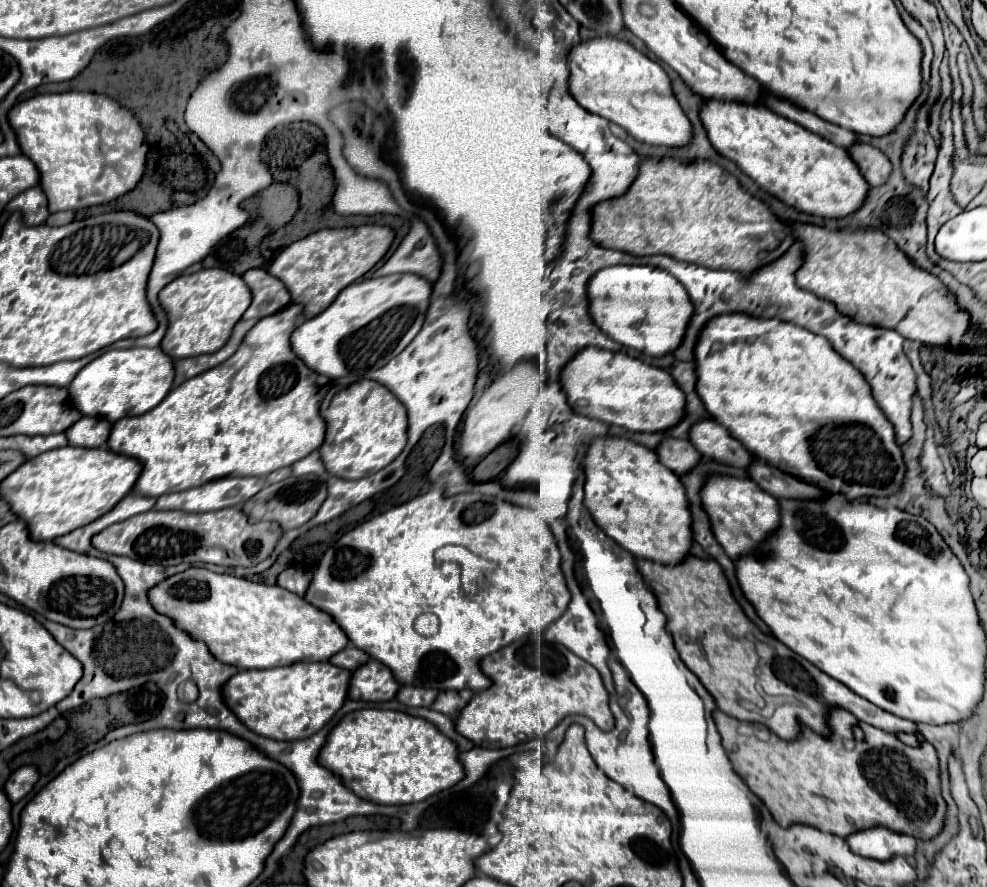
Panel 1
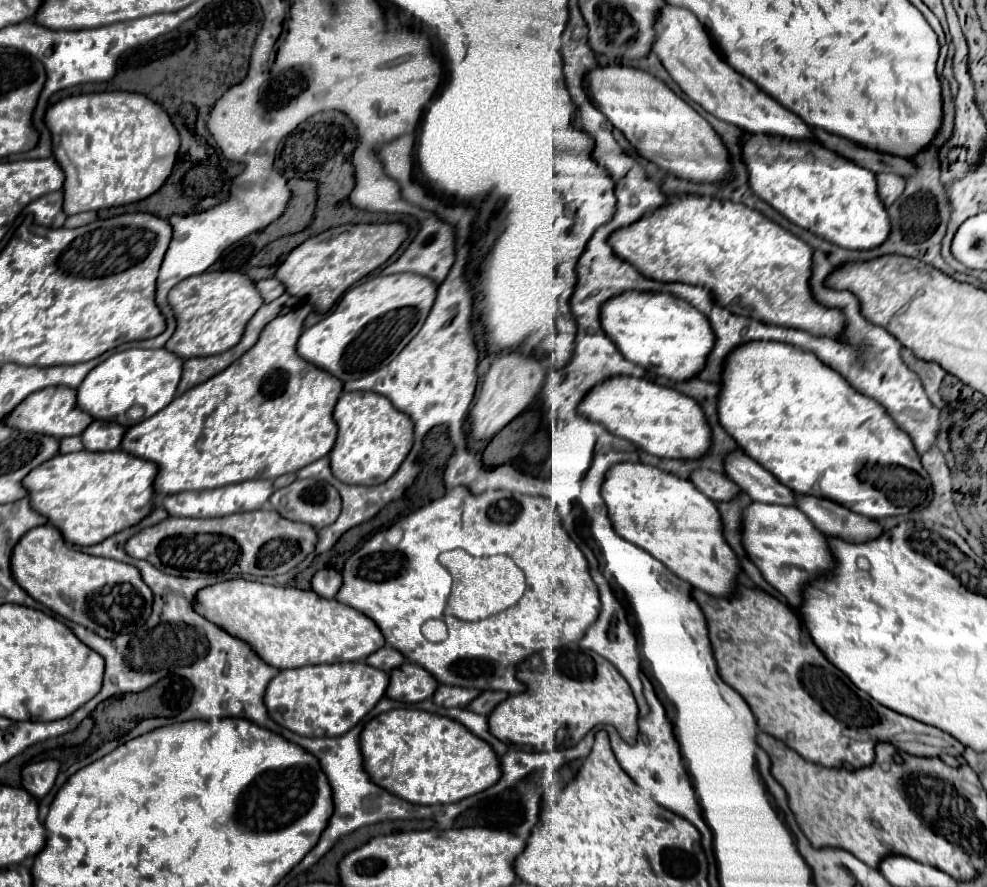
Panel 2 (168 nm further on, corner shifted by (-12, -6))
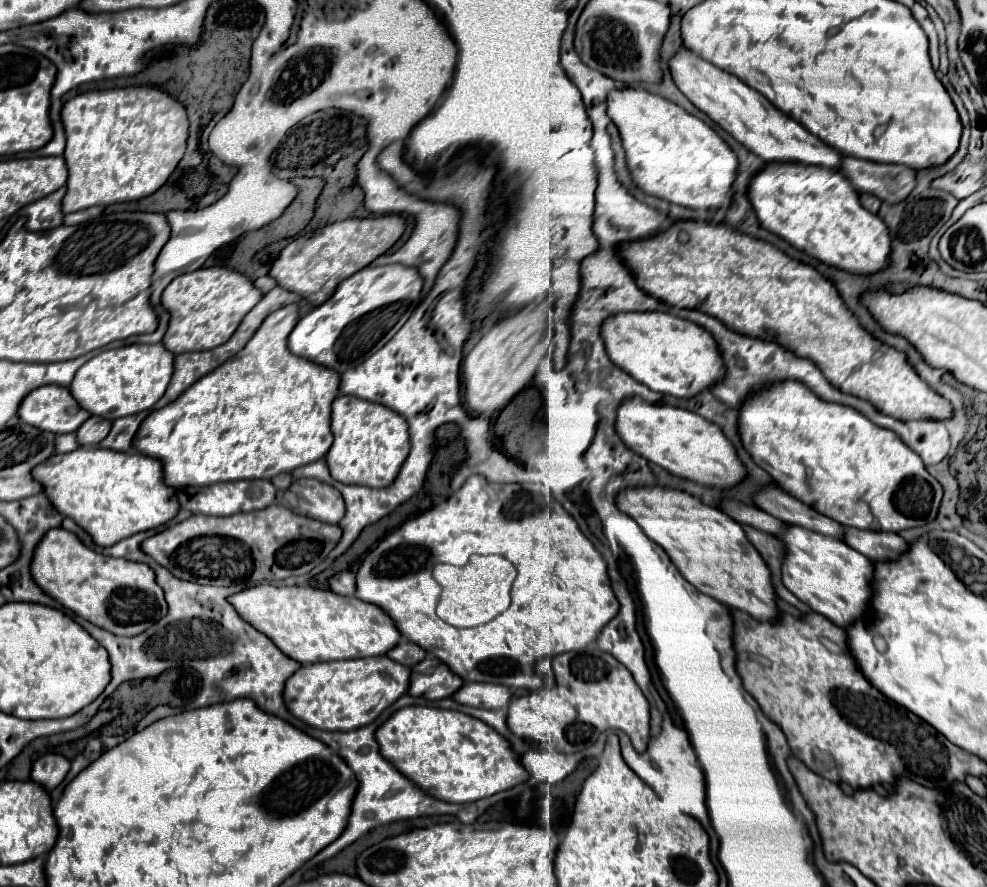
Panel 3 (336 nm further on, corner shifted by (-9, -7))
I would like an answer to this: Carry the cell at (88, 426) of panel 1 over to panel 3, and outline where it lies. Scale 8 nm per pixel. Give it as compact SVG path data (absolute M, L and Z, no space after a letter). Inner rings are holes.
M91 416L79 426L77 440L81 446L97 446L101 442L101 436L107 436L109 428L111 428L111 420Z

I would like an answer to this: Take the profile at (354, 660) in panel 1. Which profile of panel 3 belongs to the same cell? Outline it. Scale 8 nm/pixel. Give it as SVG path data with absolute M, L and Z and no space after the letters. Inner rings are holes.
M401 640L393 650L387 652L387 656L405 664L405 666L409 666L409 668L413 668L415 664L419 664L427 656L427 652L421 646L409 642L409 640Z

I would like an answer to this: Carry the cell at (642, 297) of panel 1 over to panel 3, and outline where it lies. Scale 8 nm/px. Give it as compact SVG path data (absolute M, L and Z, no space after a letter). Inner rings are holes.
M623 312L611 316L611 320L603 324L601 336L605 340L607 356L615 366L649 390L661 394L693 398L703 390L713 388L713 384L721 380L721 372L725 372L713 336L697 324L665 312Z

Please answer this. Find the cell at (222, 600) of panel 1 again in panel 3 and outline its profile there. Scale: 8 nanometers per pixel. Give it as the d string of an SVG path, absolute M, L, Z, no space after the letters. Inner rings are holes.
M261 584L231 596L229 602L251 626L267 634L277 648L301 664L379 656L387 654L401 640L401 632L383 608L363 602L357 596L341 596L331 590Z

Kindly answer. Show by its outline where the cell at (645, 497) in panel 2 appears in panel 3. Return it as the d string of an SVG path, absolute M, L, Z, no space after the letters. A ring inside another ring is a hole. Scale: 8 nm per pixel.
M663 486L631 488L617 496L619 510L629 514L643 532L665 548L679 572L703 594L725 606L743 610L757 620L777 620L777 594L773 574L753 544L749 544L741 524L725 512L703 504L695 496Z

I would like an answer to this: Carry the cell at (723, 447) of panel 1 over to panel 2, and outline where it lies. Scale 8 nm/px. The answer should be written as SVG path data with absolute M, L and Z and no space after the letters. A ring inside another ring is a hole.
M734 449L726 455L724 471L742 491L752 497L752 501L794 505L794 493L764 467L760 467L754 459L748 459L748 455L744 455L744 451L740 449Z

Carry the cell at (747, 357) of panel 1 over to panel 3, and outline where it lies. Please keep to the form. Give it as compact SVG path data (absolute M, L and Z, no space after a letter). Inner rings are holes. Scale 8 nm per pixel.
M779 382L751 396L739 410L739 432L753 460L765 468L785 492L843 526L897 534L937 518L943 488L925 470L919 456L905 446L895 432L875 426L853 408L819 400L801 382Z

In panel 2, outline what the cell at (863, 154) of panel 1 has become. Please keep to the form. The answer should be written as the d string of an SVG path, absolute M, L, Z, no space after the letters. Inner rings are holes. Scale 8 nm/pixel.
M884 173L884 175L876 175L876 181L878 181L878 195L886 207L892 205L904 191L904 177L900 175Z

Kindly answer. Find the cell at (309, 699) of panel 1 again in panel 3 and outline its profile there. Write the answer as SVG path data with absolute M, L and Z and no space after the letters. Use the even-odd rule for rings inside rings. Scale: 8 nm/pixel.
M373 656L359 660L315 662L301 666L285 684L287 708L321 730L355 730L371 724L387 706L391 706L409 688L411 668L389 660L389 656Z

